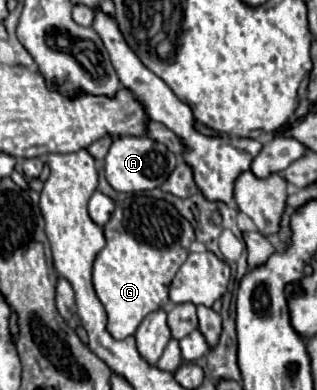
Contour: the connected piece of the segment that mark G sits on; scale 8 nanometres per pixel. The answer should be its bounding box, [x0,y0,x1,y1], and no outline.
[93,194,195,340]

